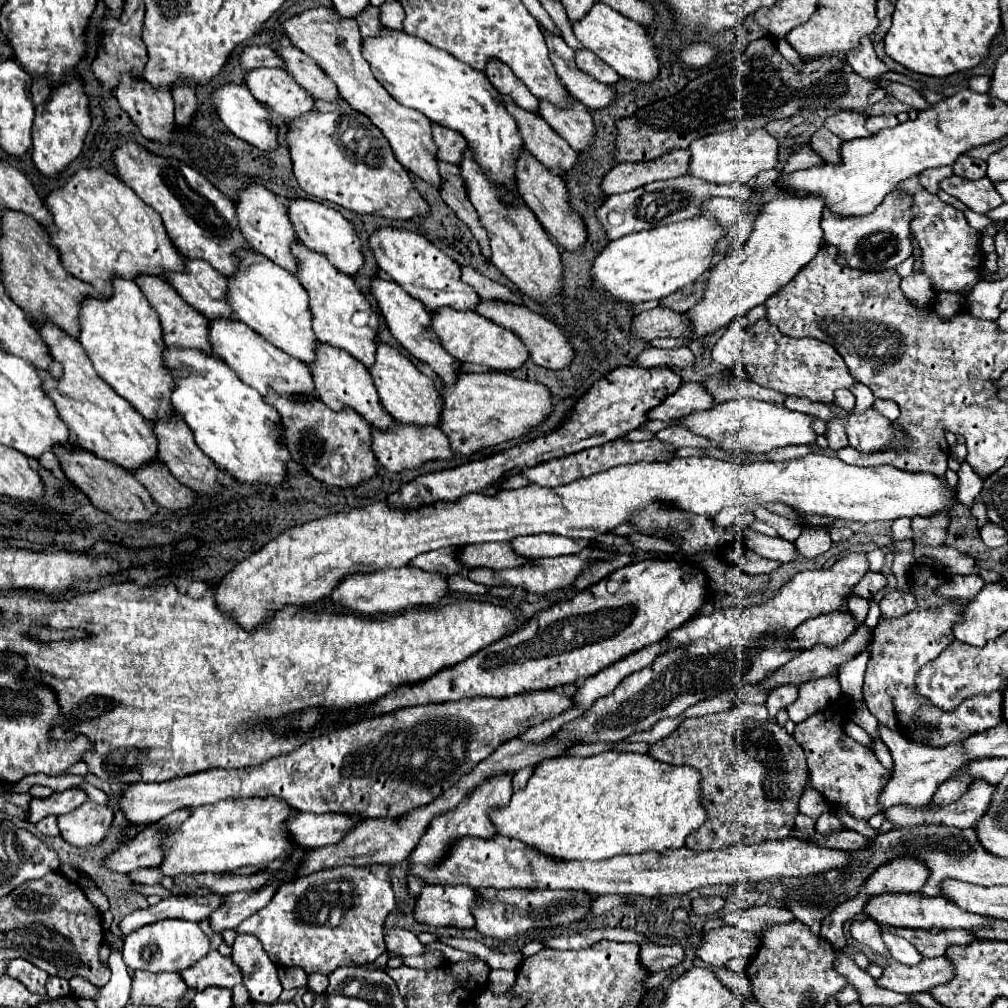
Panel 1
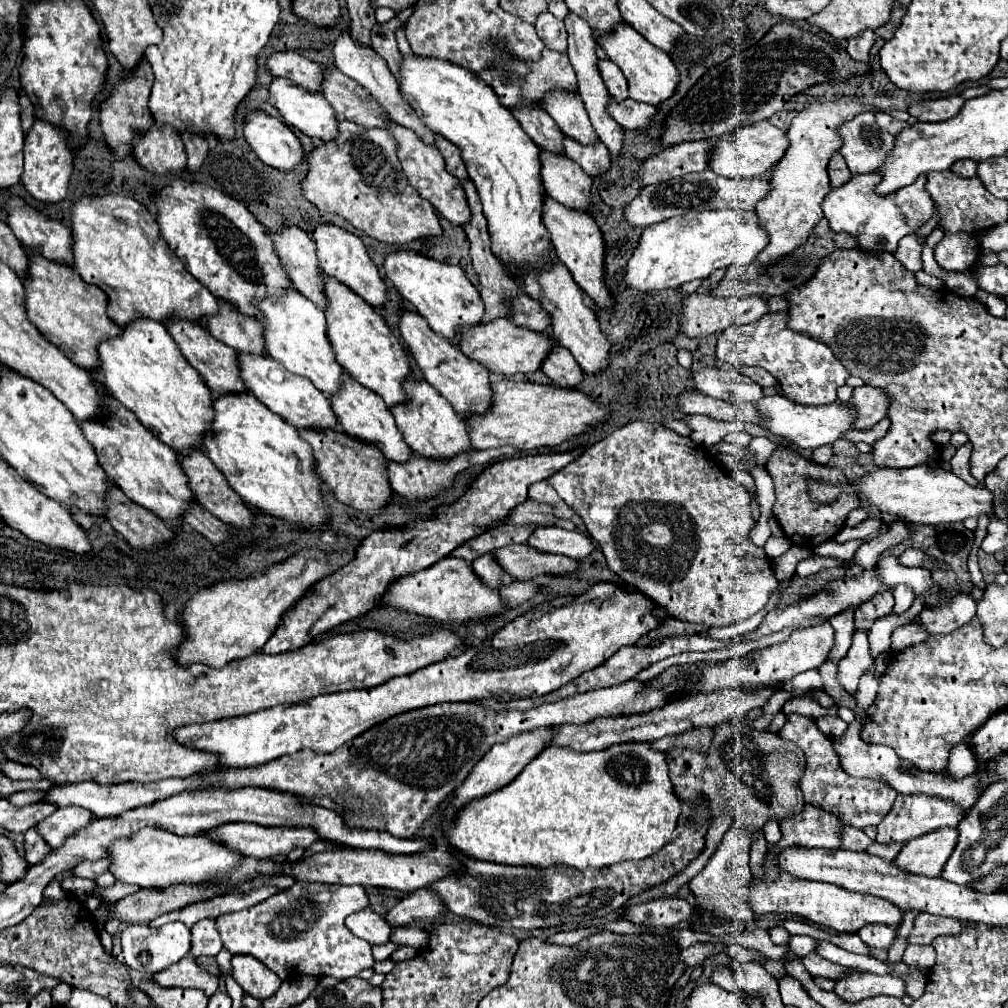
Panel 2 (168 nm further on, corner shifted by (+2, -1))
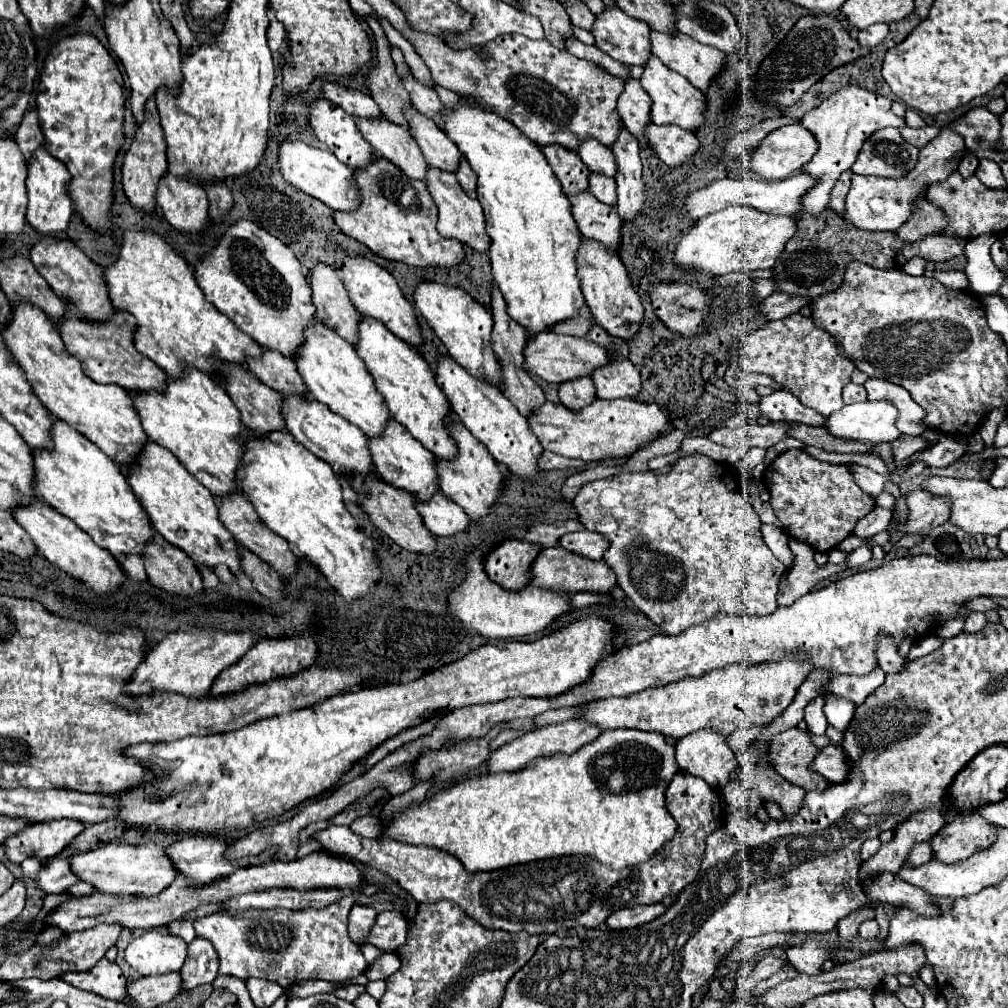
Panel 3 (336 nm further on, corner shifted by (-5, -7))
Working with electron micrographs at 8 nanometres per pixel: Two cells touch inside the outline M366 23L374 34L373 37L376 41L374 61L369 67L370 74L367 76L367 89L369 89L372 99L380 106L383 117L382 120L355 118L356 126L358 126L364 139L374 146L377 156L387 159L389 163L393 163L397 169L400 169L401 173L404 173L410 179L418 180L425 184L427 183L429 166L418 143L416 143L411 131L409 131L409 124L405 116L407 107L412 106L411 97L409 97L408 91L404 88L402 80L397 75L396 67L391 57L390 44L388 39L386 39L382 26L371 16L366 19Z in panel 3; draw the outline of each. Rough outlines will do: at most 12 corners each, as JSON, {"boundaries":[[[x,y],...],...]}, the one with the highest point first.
{"boundaries":[[[375,18],[367,89],[384,118],[409,130],[411,97],[397,75],[389,41]],[[355,120],[377,156],[427,183],[429,166],[411,131]]]}

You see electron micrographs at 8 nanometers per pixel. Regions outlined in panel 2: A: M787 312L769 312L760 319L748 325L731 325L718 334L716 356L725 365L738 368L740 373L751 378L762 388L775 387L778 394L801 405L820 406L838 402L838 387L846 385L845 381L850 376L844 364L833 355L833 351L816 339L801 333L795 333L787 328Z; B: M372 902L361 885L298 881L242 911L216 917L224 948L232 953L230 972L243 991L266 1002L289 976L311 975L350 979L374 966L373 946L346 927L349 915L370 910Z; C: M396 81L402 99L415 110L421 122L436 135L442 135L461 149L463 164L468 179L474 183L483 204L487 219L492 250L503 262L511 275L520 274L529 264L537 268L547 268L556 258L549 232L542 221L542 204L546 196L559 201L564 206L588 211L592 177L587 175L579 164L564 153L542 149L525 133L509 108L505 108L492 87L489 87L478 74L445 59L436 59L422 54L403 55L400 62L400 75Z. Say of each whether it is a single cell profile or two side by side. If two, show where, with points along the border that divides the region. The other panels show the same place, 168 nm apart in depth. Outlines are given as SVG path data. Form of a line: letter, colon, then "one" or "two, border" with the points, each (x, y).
A: two, border (738, 368), (746, 365), (764, 368), (777, 379), (782, 393)
B: two, border (232, 955), (235, 953), (251, 954), (281, 980)
C: two, border (540, 148), (538, 154), (540, 162), (539, 177), (546, 195)

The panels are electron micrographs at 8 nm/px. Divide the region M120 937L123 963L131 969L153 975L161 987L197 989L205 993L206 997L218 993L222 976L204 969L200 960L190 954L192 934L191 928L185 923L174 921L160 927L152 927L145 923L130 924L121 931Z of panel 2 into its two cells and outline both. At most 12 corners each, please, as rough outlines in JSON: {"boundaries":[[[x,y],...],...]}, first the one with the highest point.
{"boundaries":[[[130,924],[121,931],[123,963],[147,975],[192,951],[191,928]],[[187,954],[154,978],[161,987],[192,988],[211,997],[222,976]]]}

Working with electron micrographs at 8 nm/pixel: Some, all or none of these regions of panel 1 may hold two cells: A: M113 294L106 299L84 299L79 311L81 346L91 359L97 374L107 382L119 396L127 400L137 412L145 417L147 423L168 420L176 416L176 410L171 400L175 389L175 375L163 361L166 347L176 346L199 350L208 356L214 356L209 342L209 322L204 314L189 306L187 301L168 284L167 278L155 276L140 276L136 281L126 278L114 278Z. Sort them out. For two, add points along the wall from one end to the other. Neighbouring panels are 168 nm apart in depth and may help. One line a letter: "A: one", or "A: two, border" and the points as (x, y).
A: two, border (136, 281), (136, 285), (159, 318), (163, 340), (167, 345)

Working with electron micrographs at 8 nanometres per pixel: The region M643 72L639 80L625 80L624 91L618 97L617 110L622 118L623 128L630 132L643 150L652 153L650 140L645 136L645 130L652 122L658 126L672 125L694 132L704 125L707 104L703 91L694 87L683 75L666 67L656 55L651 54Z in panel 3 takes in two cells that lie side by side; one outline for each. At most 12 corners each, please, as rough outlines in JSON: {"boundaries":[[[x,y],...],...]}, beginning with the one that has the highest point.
{"boundaries":[[[651,54],[639,82],[658,126],[704,125],[703,91]],[[638,79],[625,80],[617,110],[623,128],[653,152],[645,130],[652,99]]]}

